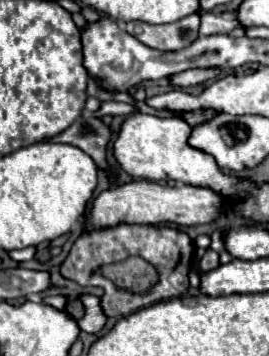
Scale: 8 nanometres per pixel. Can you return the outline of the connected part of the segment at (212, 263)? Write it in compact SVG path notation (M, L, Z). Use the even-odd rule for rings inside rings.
M207 249L207 253L199 263L199 271L209 271L209 269L215 269L217 265L219 265L219 253L213 249Z

